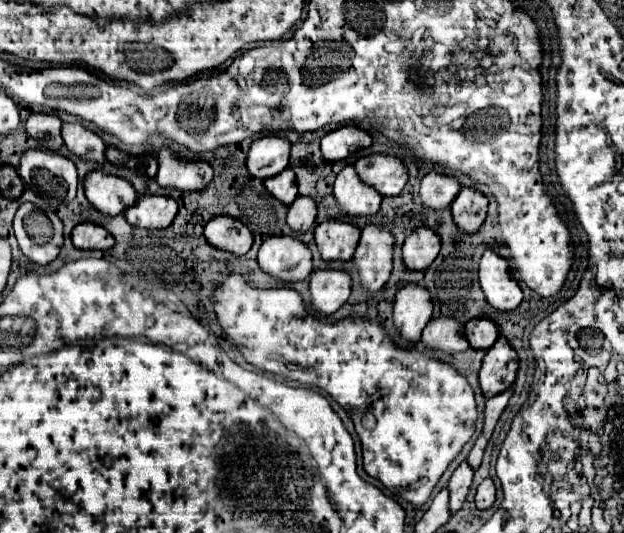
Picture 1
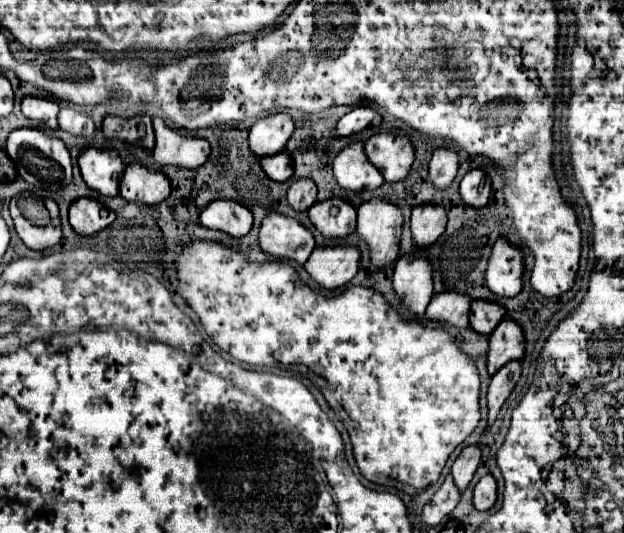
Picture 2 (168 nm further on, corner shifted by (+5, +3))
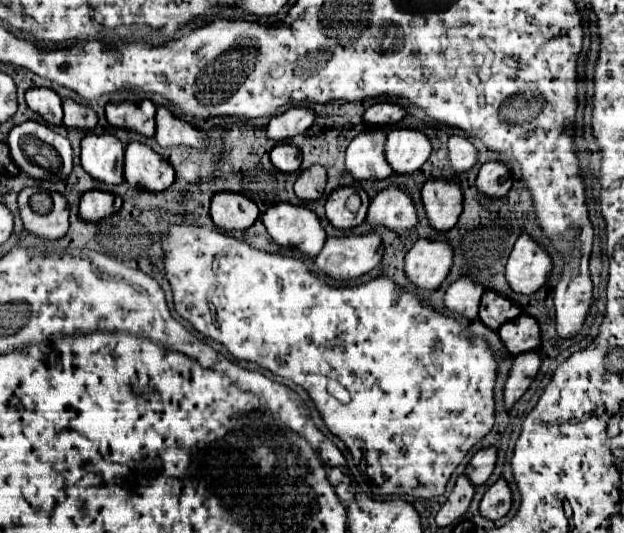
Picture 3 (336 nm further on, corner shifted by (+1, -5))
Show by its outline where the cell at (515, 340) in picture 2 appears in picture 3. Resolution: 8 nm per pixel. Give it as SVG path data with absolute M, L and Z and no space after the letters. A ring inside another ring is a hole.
M526 313L518 315L514 321L504 323L498 329L498 335L500 335L500 339L506 345L510 355L536 351L540 347L538 323L530 315L526 315Z

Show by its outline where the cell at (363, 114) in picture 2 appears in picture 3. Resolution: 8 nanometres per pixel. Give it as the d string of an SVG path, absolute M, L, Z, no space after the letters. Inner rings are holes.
M376 103L364 113L368 125L394 125L404 117L404 111L392 103Z

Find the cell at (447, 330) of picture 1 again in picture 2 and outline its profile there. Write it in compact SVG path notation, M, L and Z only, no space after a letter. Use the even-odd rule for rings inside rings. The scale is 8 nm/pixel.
M436 293L426 309L426 317L458 329L468 327L470 297L464 293Z

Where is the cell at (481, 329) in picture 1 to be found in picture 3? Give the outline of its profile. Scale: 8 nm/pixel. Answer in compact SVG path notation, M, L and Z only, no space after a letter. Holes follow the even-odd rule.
M484 293L482 295L480 319L492 331L498 331L504 323L516 319L520 313L522 311L520 311L520 307L516 303L510 303L508 299L498 297L496 293Z

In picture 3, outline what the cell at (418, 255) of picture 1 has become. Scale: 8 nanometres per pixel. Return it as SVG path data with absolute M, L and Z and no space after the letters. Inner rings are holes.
M428 181L422 187L422 203L434 231L450 231L462 213L462 191L454 183Z

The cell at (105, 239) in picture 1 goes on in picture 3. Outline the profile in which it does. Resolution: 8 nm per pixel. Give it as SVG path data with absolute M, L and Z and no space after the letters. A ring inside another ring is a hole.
M88 191L88 193L82 195L78 215L80 215L82 221L98 223L100 219L114 215L114 211L116 211L114 209L114 203L116 203L116 197L110 195L110 193L104 193L104 191Z

